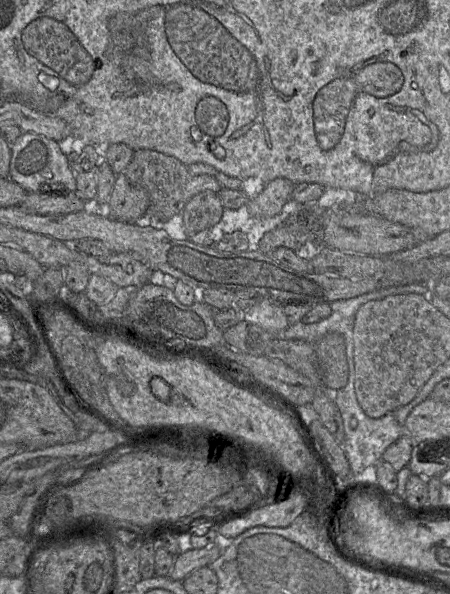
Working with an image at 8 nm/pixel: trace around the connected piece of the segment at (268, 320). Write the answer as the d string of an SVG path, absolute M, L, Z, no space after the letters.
M263 299L243 314L243 321L257 325L273 336L282 333L289 324L283 313L283 306Z

